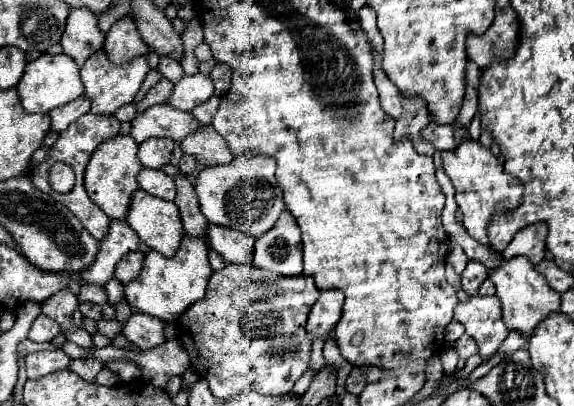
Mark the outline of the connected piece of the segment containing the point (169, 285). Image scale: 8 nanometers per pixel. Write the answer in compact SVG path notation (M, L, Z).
M184 234L178 252L172 258L166 258L154 250L146 254L140 276L132 284L126 284L126 300L138 312L156 316L166 322L176 322L190 304L204 298L210 274L212 268L208 262L208 246L204 240L192 240L192 236Z

